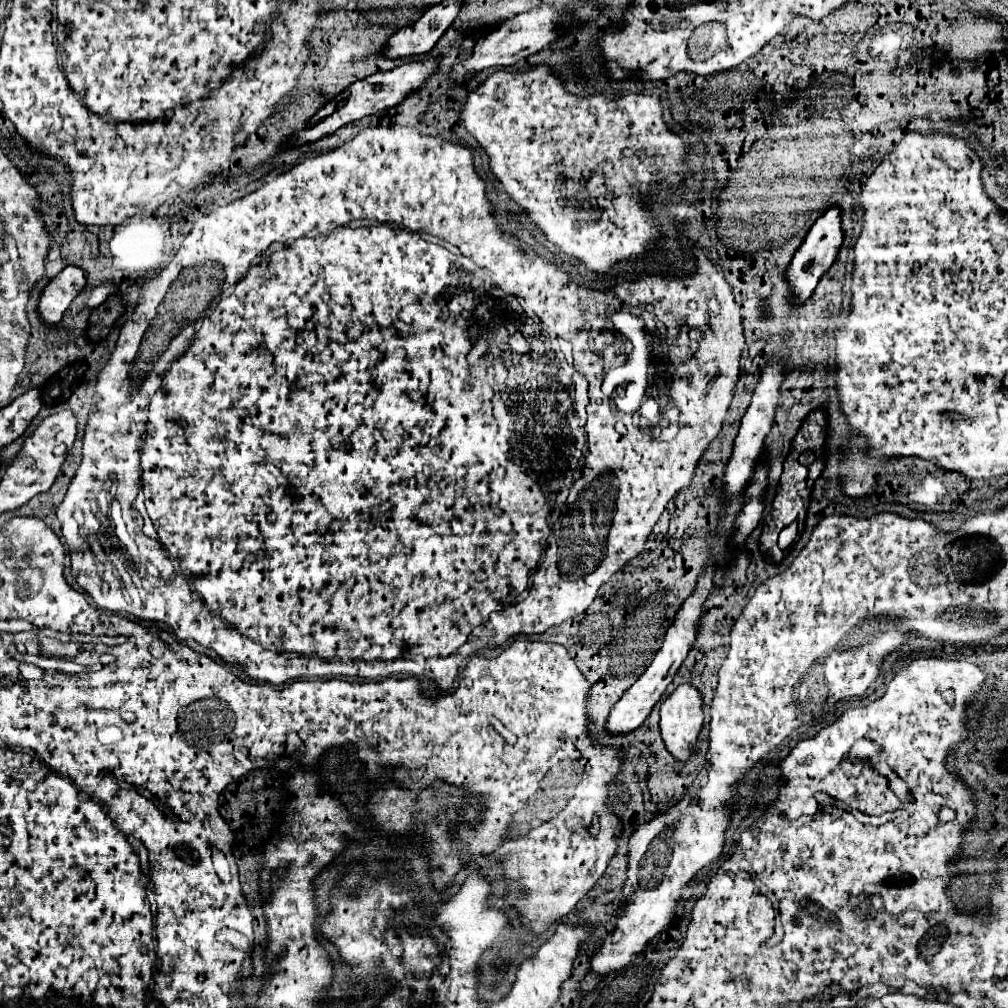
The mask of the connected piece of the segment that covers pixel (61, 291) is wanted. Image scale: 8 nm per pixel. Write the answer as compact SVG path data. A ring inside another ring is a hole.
M68 265L50 283L44 287L40 301L38 301L38 317L46 327L56 327L62 321L64 311L72 303L72 299L84 289L86 277L80 267Z

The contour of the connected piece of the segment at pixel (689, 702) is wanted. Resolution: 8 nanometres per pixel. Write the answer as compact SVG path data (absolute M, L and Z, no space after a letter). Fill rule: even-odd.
M688 683L678 685L660 705L662 741L676 761L688 761L692 755L702 721L702 695Z

